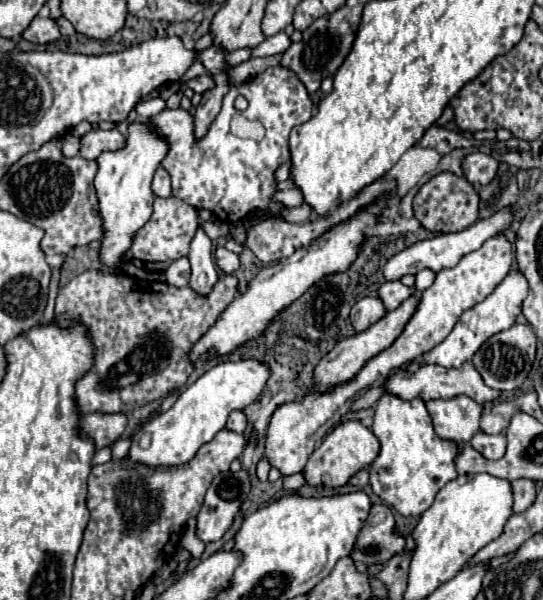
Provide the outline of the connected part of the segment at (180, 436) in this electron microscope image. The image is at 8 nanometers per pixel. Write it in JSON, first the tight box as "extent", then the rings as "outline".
{"extent":[130,360,270,466],"outline":[[[240,360],[240,362],[218,362],[214,368],[210,368],[204,376],[200,376],[194,384],[190,384],[176,400],[176,404],[148,420],[140,432],[150,432],[152,440],[146,450],[136,446],[136,438],[130,446],[130,458],[134,462],[140,462],[144,466],[180,466],[184,462],[190,462],[200,446],[208,444],[226,424],[226,418],[232,410],[244,410],[248,404],[256,400],[256,396],[262,392],[266,380],[270,376],[270,370],[266,364],[258,360]]]}

